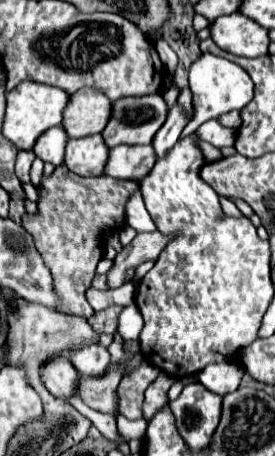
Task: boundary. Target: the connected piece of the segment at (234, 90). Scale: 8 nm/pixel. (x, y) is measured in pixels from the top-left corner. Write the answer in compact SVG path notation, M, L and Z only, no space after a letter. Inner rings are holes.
M203 53L189 69L189 87L193 91L193 105L195 105L195 117L182 131L180 139L194 133L201 123L209 119L217 119L223 113L229 113L233 109L243 109L253 99L253 81L247 75L247 71L223 57L215 57L211 53Z

